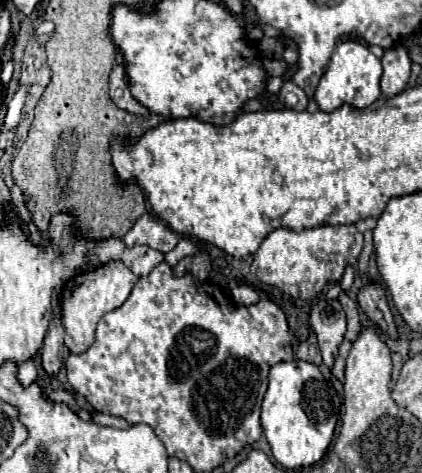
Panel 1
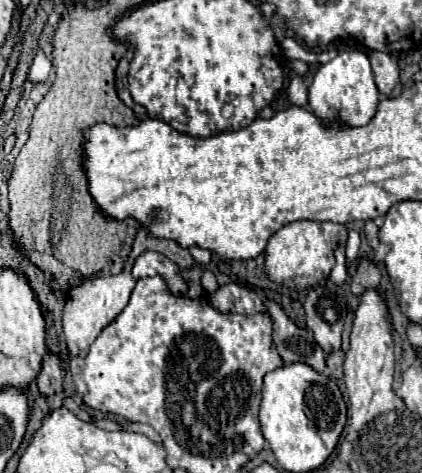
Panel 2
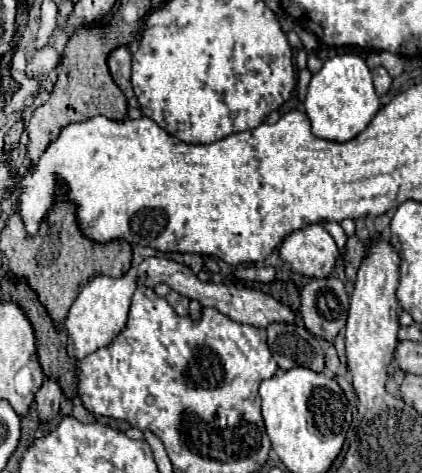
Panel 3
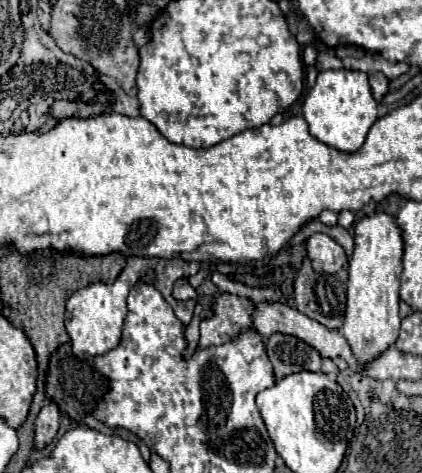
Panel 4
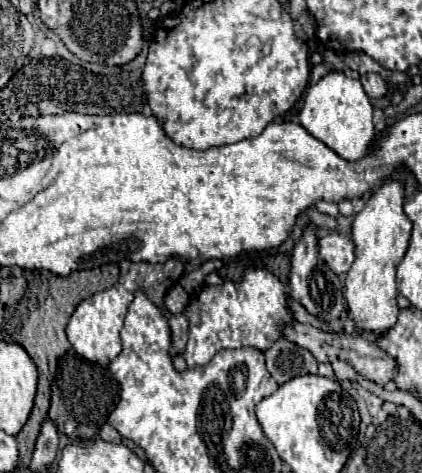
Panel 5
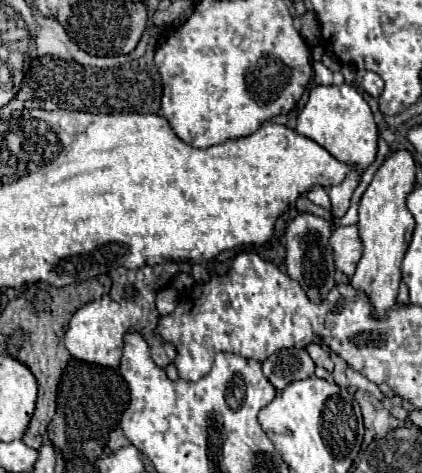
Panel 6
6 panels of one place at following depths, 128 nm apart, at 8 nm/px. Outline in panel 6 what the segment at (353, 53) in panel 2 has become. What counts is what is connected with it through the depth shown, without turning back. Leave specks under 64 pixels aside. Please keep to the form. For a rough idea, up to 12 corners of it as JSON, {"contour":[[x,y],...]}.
{"contour":[[350,84],[314,86],[296,132],[354,164],[326,188],[342,218],[378,128],[368,102]]}

